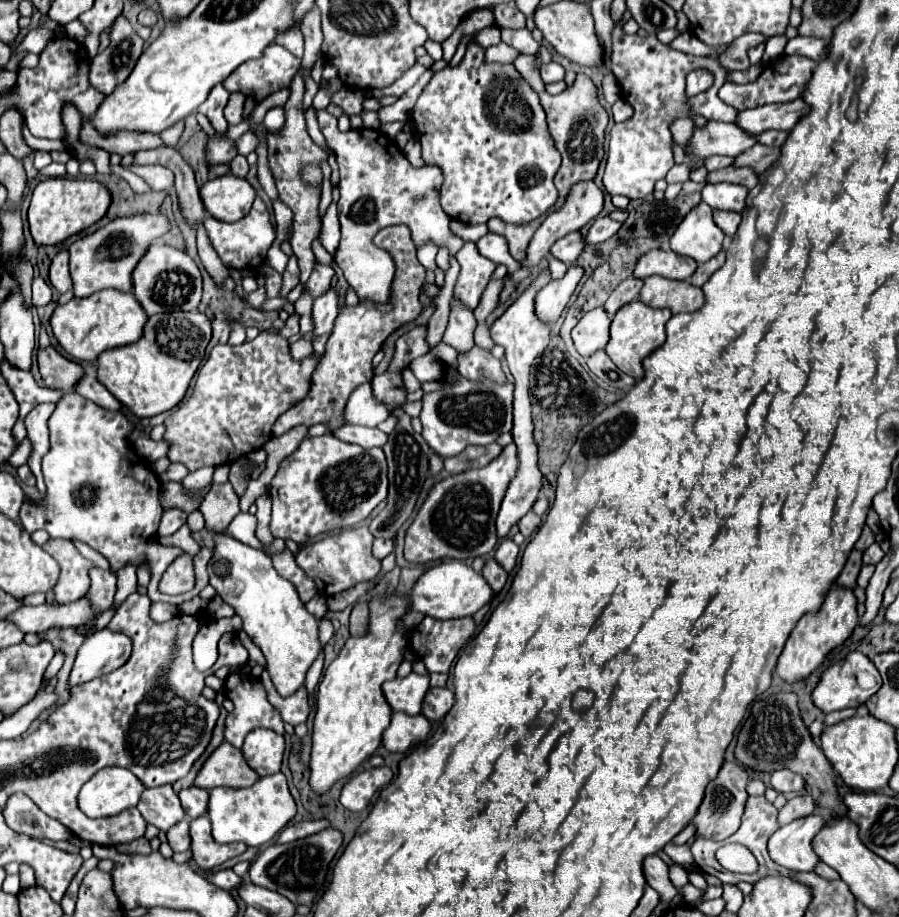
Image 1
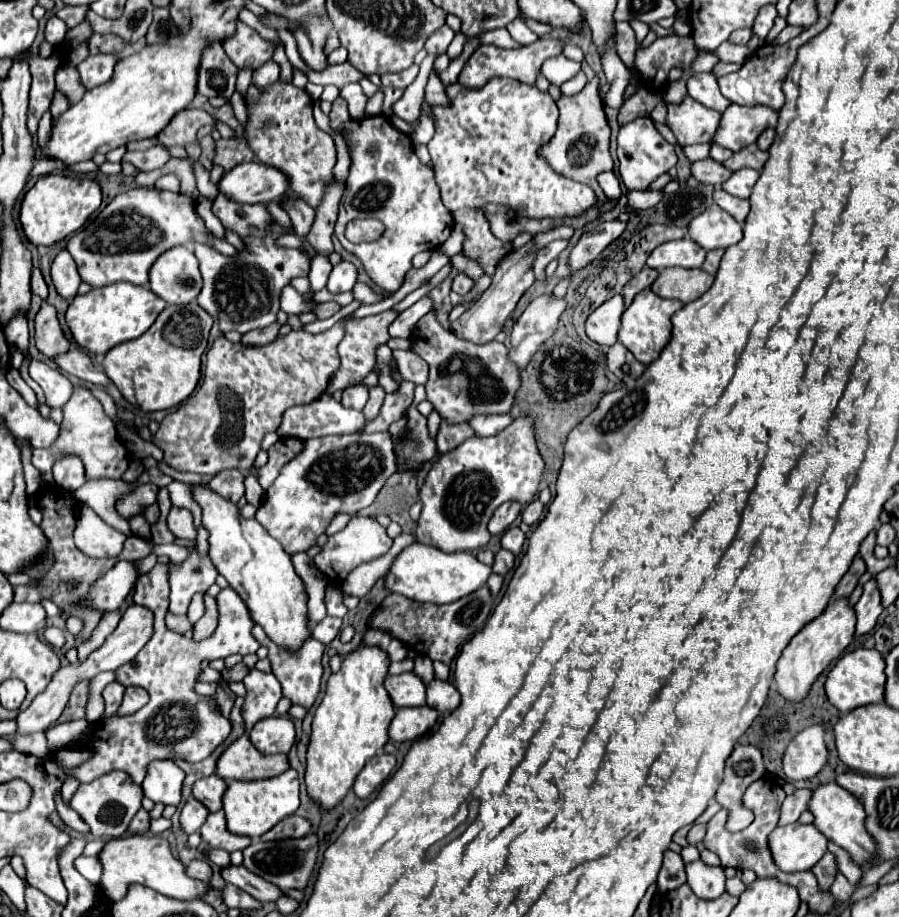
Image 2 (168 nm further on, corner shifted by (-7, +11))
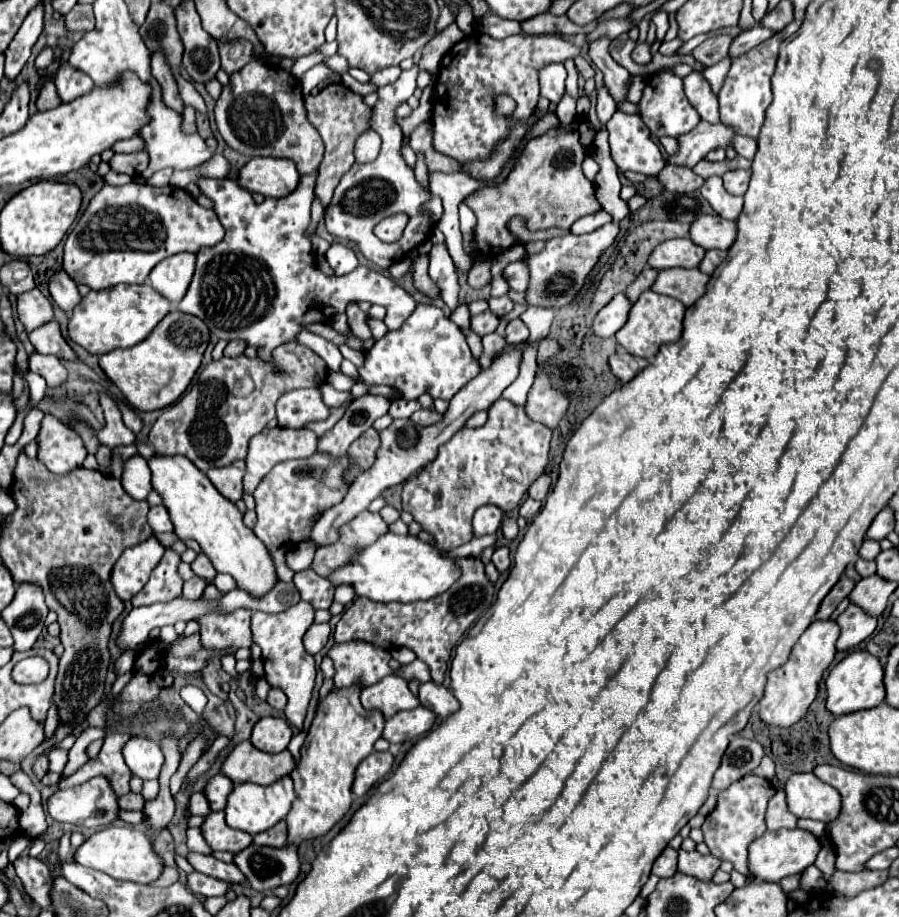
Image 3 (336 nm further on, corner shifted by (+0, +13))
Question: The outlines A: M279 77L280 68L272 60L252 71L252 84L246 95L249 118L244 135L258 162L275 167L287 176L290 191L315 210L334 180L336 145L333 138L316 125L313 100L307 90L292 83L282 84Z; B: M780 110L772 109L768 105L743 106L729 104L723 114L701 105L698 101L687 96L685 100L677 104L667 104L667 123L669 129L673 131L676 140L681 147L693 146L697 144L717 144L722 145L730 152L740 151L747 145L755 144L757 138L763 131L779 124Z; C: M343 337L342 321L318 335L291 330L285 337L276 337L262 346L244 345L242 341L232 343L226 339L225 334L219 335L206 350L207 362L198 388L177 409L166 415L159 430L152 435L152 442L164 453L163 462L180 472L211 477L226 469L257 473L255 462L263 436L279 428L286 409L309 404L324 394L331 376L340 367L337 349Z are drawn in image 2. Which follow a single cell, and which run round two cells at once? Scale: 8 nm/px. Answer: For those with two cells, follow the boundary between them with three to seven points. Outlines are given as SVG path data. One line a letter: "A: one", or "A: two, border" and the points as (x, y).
A: two, border (278, 80), (262, 90), (251, 84)
B: two, border (722, 114), (720, 123), (713, 135), (714, 143)
C: one

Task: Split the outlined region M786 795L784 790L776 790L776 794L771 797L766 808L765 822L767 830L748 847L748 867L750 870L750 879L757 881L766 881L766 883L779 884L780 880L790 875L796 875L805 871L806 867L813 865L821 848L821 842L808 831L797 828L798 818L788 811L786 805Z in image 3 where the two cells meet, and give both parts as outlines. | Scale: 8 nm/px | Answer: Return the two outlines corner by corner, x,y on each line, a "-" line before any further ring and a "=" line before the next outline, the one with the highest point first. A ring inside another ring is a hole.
776,790
766,808
765,822
767,830
778,831
779,829
797,828
798,818
788,811
784,790
=
803,829
766,830
748,847
748,867
750,879
766,881
766,883
779,884
780,880
790,875
805,871
806,867
813,865
821,848
821,842
814,835

